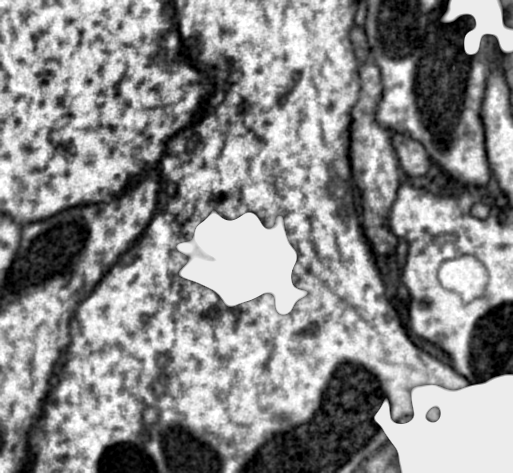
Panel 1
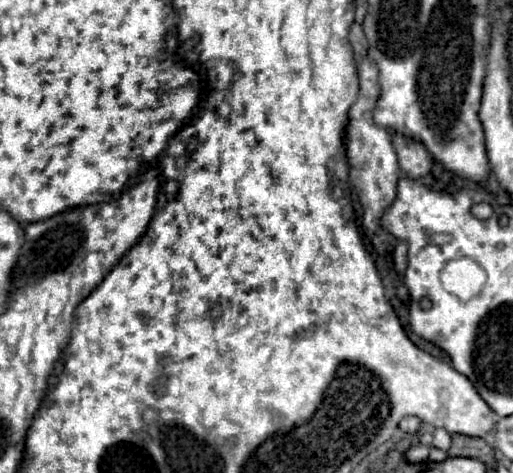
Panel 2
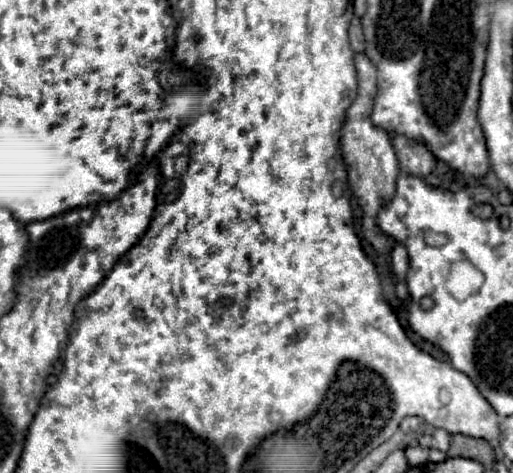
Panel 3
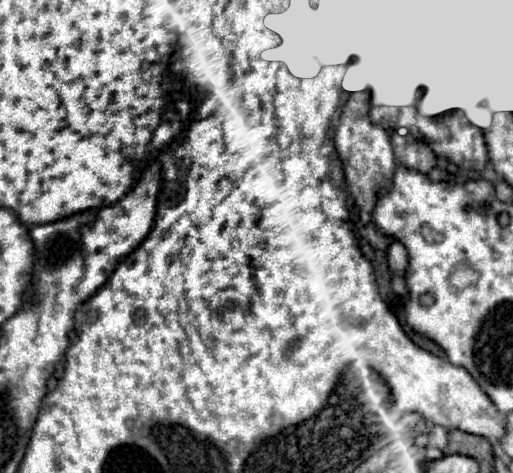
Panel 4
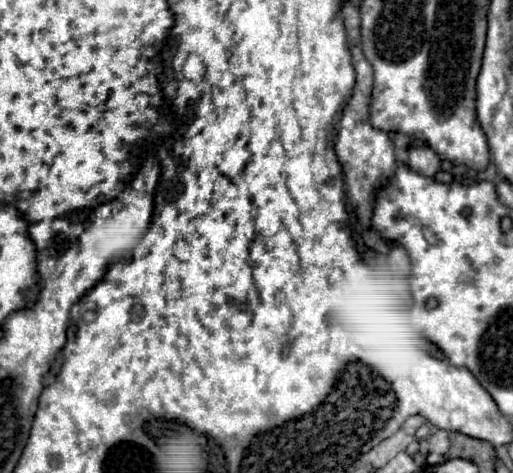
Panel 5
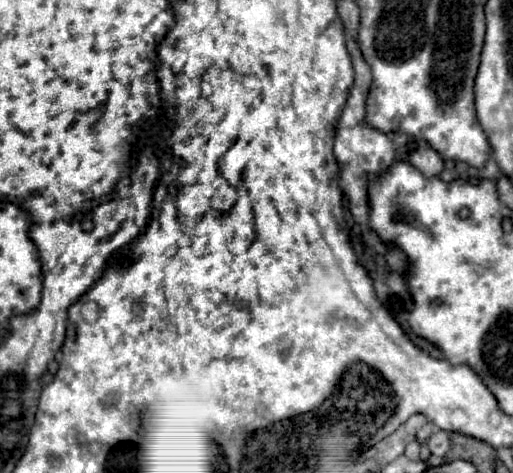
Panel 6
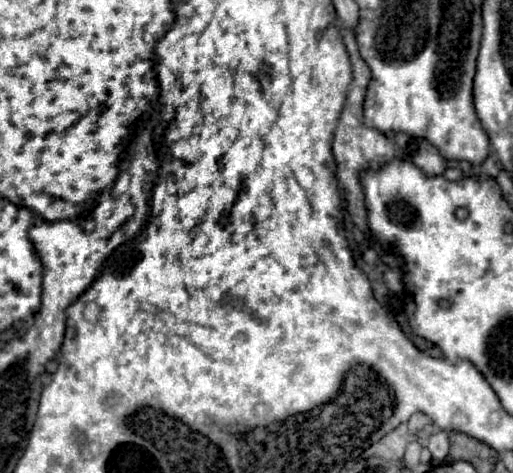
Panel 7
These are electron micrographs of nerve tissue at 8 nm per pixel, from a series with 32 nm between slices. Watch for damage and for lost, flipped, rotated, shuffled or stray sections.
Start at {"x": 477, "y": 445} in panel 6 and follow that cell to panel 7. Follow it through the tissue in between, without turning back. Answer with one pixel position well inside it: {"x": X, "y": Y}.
{"x": 483, "y": 458}

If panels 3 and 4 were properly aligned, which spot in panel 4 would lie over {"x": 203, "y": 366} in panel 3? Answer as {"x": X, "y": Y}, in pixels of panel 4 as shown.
{"x": 205, "y": 370}

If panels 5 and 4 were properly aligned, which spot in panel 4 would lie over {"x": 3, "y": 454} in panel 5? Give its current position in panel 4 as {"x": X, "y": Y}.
{"x": 5, "y": 458}

